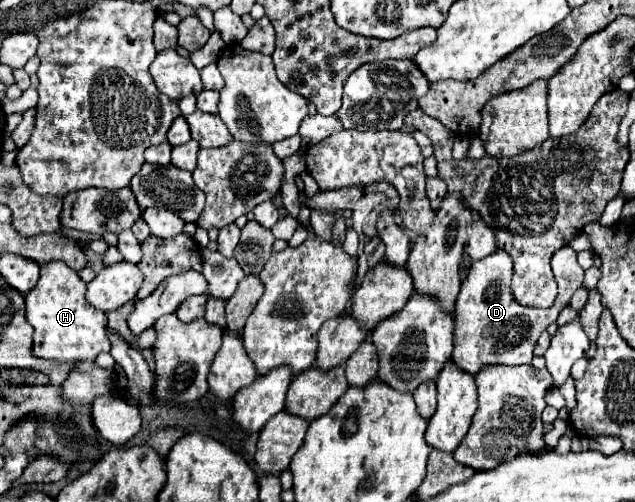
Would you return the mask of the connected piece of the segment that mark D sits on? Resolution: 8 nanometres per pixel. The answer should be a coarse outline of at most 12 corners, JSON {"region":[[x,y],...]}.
{"region":[[556,250],[550,308],[512,298],[512,258],[476,260],[456,300],[452,360],[530,364],[538,336],[584,282]]}

